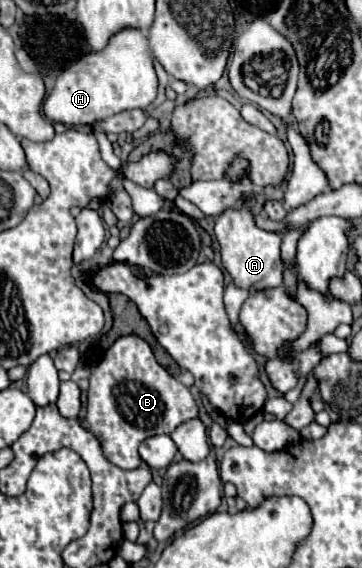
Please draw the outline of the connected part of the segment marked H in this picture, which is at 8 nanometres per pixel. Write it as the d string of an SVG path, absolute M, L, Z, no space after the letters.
M123 29L111 37L103 51L87 53L77 63L67 67L47 95L43 113L53 123L63 125L93 125L101 119L117 115L125 109L147 109L157 95L157 75L149 51L149 41L143 31Z

